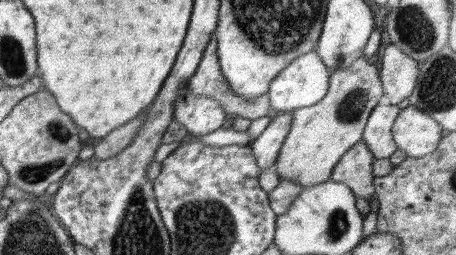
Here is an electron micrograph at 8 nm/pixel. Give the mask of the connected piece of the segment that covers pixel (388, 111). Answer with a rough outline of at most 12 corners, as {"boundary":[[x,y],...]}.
{"boundary":[[376,105],[361,141],[375,159],[397,150],[391,128],[396,105]]}

